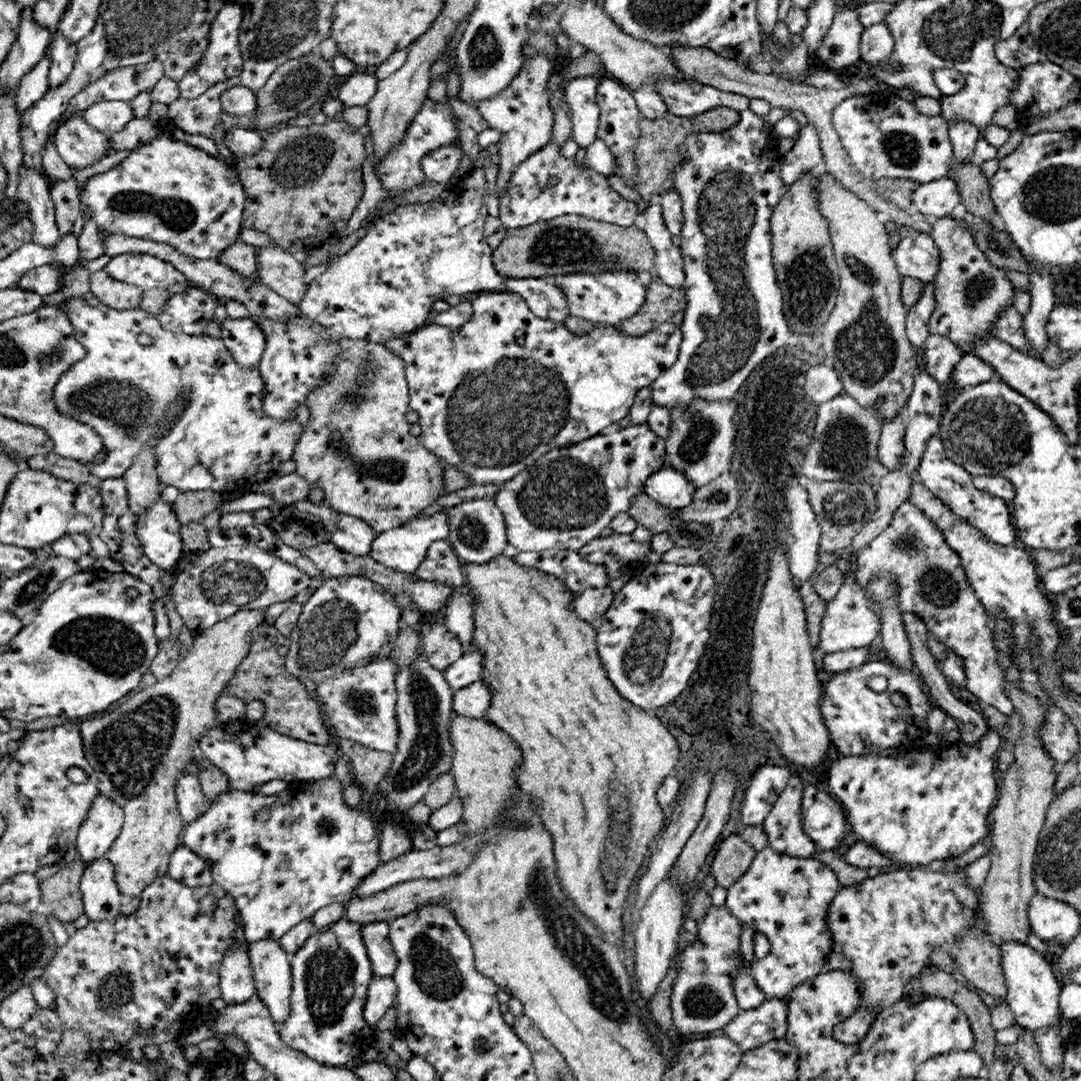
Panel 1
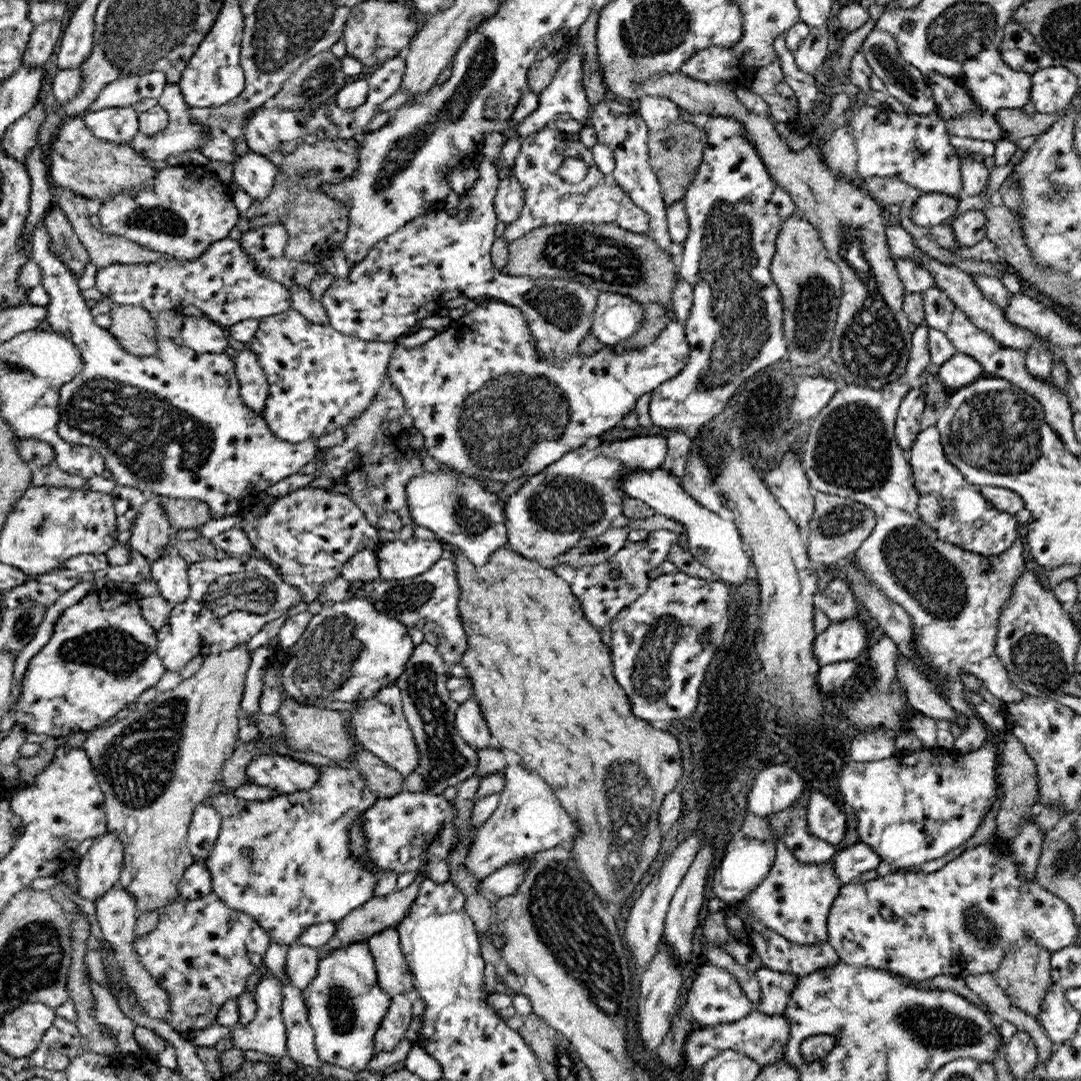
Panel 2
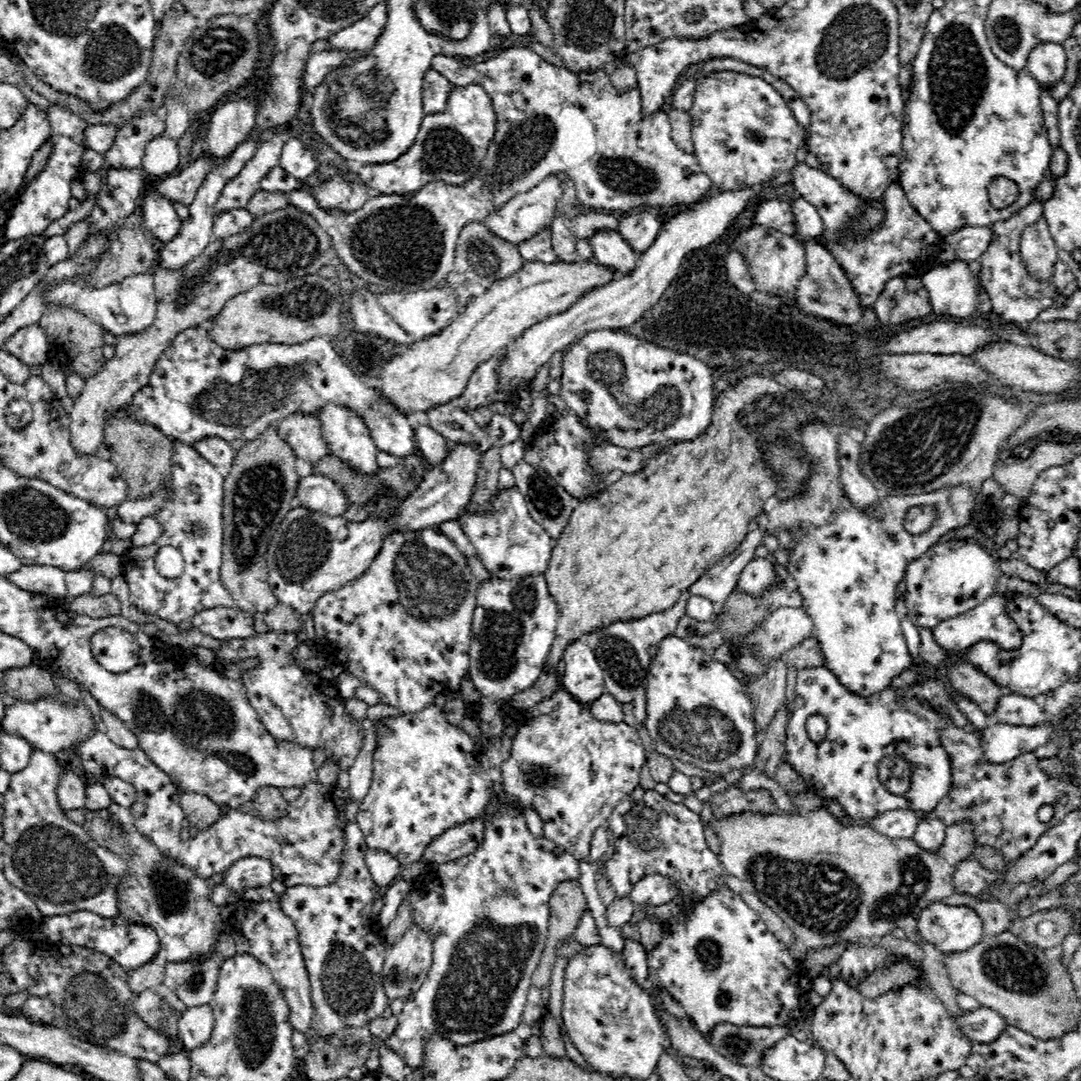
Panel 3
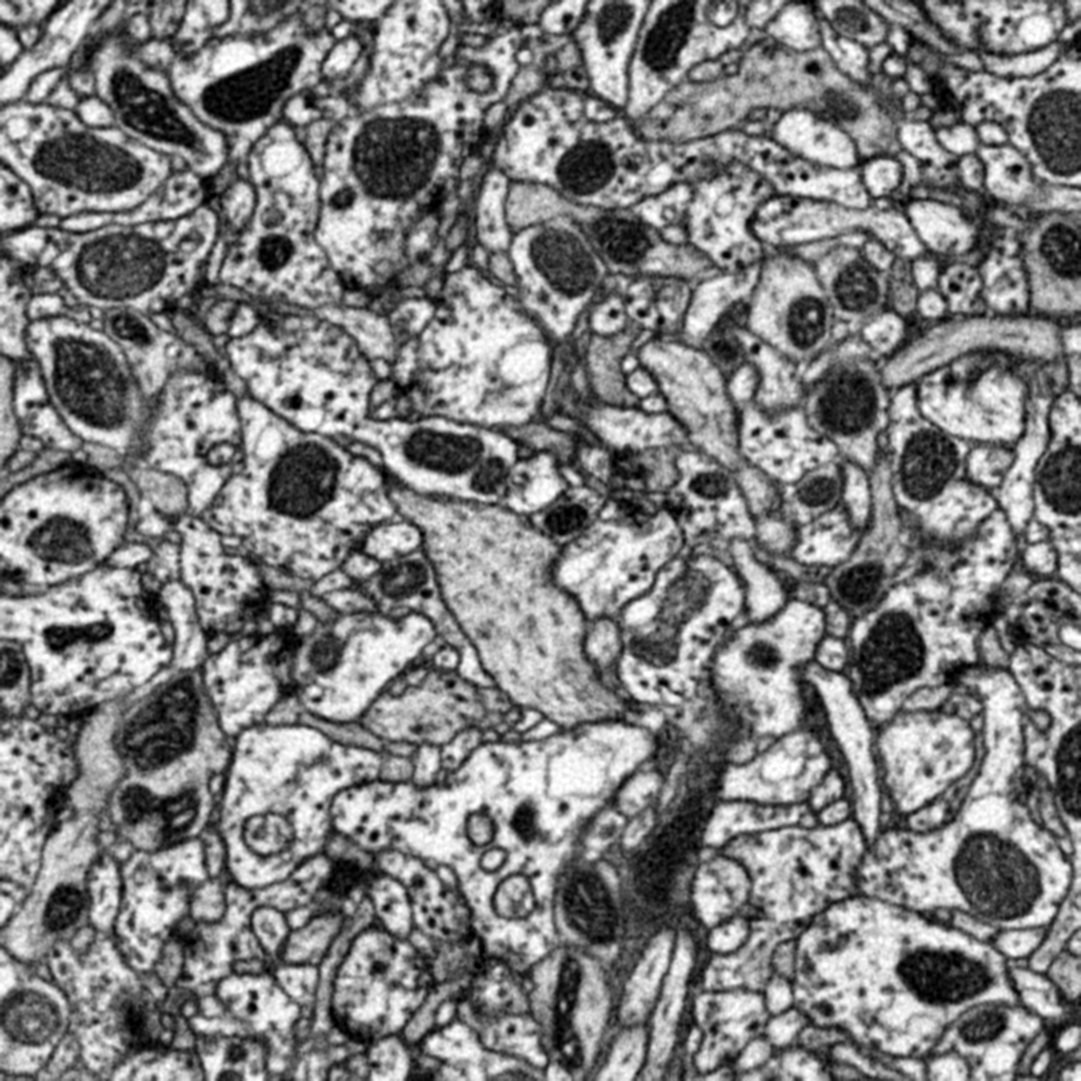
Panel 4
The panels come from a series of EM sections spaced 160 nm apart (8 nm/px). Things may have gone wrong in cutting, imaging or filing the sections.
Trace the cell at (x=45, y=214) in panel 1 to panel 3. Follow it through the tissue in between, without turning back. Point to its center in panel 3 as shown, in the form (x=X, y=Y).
(x=488, y=912)

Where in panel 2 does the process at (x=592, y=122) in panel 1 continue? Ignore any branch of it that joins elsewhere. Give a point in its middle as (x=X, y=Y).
(x=566, y=95)

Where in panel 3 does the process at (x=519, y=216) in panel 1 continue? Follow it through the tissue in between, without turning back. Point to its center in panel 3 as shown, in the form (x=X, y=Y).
(x=192, y=520)

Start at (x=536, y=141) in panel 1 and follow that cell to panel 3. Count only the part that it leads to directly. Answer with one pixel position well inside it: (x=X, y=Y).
(x=223, y=622)

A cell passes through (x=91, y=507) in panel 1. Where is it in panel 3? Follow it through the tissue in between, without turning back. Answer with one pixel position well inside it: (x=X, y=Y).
(x=616, y=1024)

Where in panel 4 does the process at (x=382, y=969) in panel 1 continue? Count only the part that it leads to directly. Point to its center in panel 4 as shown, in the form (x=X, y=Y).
(x=391, y=899)

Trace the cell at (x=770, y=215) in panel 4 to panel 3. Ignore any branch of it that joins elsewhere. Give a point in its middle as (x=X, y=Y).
(x=235, y=194)

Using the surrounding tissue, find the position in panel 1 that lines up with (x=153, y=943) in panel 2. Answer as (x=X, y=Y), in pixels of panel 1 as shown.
(x=143, y=930)

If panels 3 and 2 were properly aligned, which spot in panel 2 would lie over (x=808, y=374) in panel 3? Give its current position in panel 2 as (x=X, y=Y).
(x=662, y=831)

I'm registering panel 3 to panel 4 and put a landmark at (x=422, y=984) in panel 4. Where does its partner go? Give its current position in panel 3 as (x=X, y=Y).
(x=1025, y=596)

